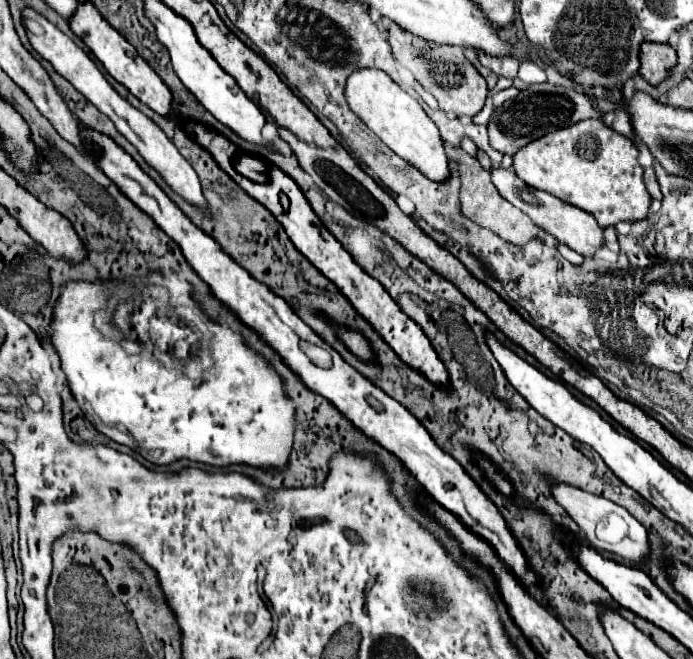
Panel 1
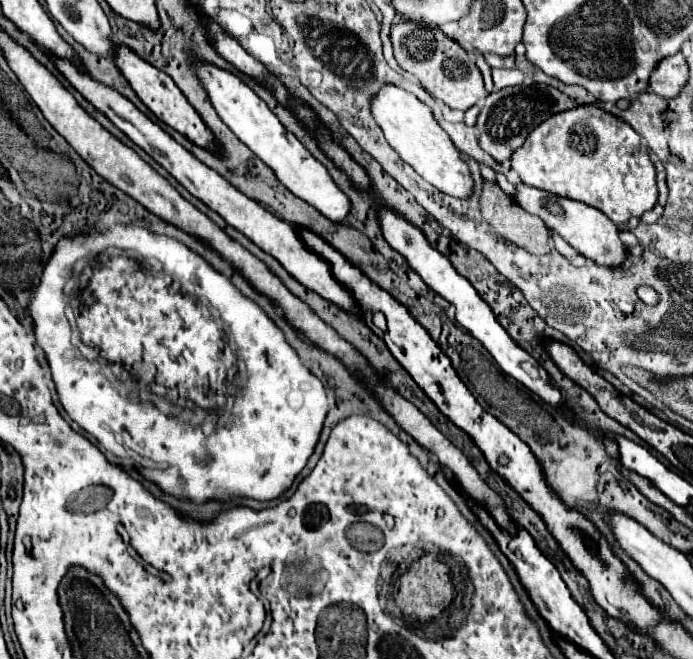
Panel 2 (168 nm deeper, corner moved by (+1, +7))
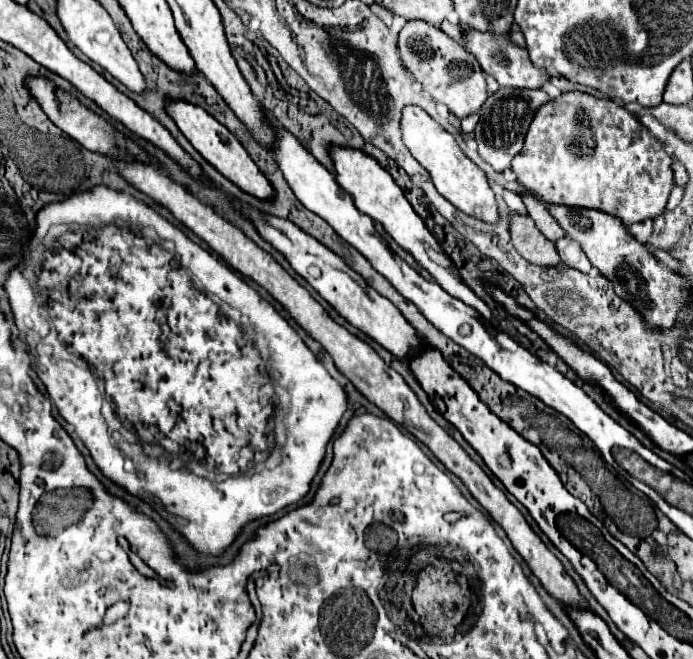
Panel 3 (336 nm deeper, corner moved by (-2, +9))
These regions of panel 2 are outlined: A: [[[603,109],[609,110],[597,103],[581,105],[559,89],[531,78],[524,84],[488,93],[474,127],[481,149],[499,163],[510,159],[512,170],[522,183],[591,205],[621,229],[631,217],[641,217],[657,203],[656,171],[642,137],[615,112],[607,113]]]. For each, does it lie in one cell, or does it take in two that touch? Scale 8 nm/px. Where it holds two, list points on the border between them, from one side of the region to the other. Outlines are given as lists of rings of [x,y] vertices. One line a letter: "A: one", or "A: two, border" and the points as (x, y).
A: two, border (580, 104), (561, 112), (556, 112), (543, 120), (510, 155), (510, 158)

